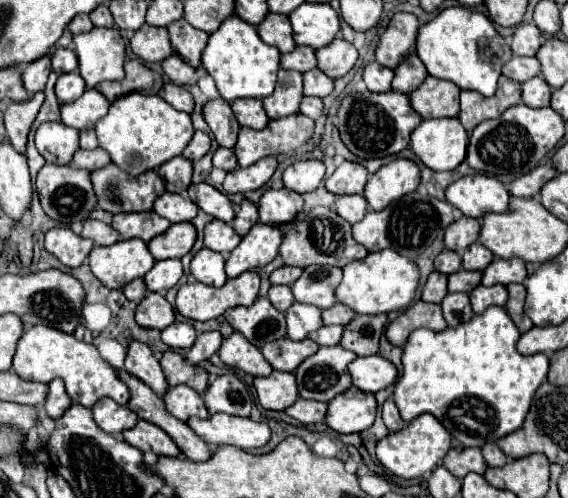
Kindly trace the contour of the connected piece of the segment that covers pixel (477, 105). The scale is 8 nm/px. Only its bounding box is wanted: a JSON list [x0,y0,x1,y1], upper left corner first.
[460,83,520,133]

